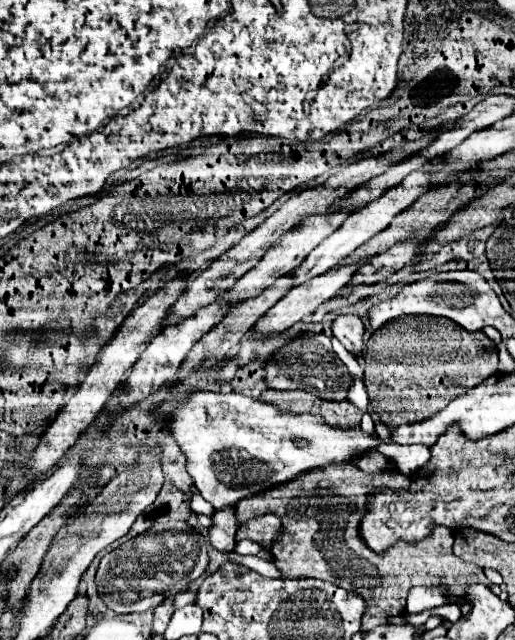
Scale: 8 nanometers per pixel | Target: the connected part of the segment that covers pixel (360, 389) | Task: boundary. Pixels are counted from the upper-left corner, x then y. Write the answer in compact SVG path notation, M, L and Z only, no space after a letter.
M359 379L353 381L353 387L349 389L347 395L349 395L349 401L351 401L353 405L361 407L361 409L365 409L365 407L369 405L369 395L367 395L367 391L365 391L363 381L359 381Z

